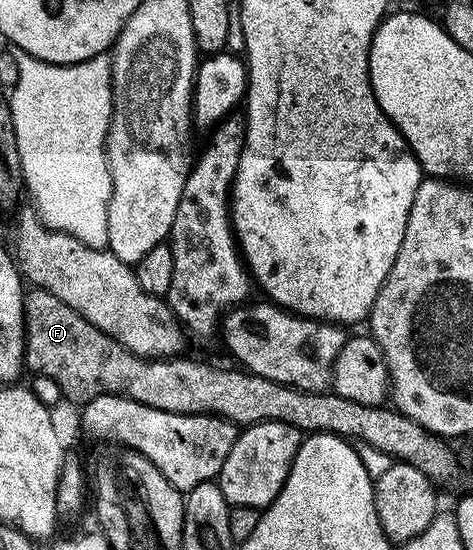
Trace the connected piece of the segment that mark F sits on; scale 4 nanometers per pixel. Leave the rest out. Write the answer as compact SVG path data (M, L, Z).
M33 289L24 296L25 315L25 358L24 366L33 375L51 377L55 385L59 385L62 396L66 400L84 405L100 395L118 395L131 401L139 401L143 405L151 405L151 409L163 409L180 415L220 415L238 425L254 423L286 423L298 427L303 433L324 433L339 435L350 441L360 441L387 453L395 461L415 465L435 485L449 483L457 475L457 459L448 447L444 438L432 435L423 430L418 423L411 421L400 411L389 405L372 407L359 405L359 401L347 401L347 397L339 397L324 391L298 391L296 387L288 387L258 375L250 375L244 370L224 371L221 367L212 367L209 363L200 363L197 359L186 357L166 357L163 359L145 359L127 350L119 341L115 341L107 333L103 333L91 321L87 321L71 305L59 301L51 293Z

